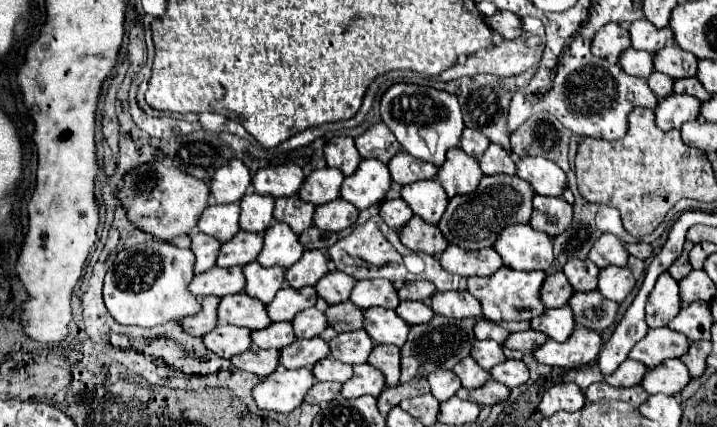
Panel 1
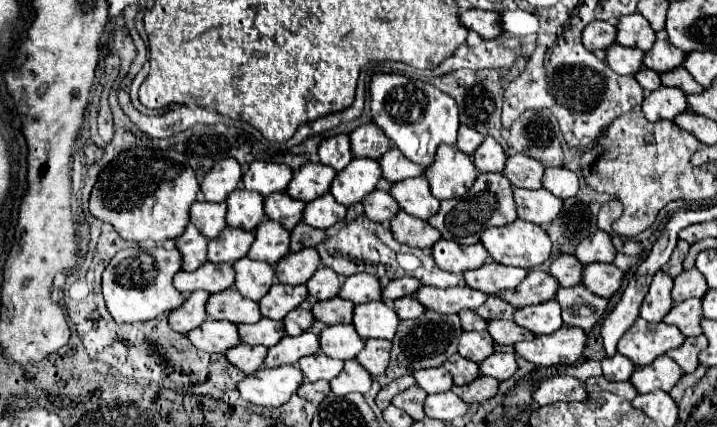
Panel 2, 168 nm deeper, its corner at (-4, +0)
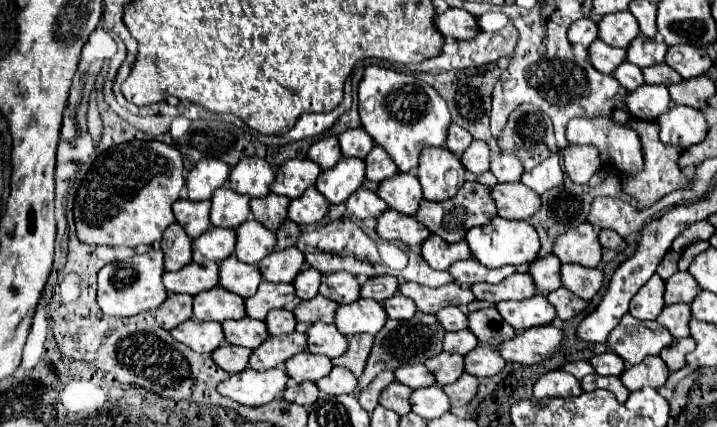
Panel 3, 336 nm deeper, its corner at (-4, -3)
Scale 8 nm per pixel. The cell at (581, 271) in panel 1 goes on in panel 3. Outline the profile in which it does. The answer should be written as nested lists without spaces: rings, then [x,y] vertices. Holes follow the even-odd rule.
[[[550,254],[546,258],[540,258],[530,264],[530,274],[534,278],[534,284],[538,286],[540,294],[552,292],[560,288],[560,260],[556,254]]]

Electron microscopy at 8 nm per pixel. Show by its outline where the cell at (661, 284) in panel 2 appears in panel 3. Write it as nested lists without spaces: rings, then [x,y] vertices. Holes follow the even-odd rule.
[[[654,274],[632,298],[630,314],[638,320],[656,320],[664,308],[664,280]]]

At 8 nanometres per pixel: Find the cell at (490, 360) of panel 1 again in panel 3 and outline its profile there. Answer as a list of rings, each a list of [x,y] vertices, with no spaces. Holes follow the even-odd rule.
[[[470,330],[446,332],[446,336],[444,336],[444,350],[446,352],[452,352],[452,354],[466,356],[476,346],[478,346],[478,340],[476,340],[474,332],[470,332]]]

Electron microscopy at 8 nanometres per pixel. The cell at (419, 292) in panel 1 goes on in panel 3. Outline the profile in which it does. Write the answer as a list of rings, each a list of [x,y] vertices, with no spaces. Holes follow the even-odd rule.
[[[376,276],[376,278],[370,278],[364,286],[362,286],[362,298],[372,298],[376,302],[384,302],[386,298],[394,296],[398,292],[398,278],[394,276]]]

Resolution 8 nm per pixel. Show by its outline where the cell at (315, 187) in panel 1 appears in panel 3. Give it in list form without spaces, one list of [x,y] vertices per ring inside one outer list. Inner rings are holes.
[[[288,160],[276,172],[272,192],[294,200],[316,184],[316,176],[320,176],[320,172],[320,166],[312,160]]]

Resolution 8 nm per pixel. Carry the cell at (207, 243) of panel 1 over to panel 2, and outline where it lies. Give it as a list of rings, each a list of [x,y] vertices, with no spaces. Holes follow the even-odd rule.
[[[188,223],[184,233],[176,239],[176,249],[182,255],[182,269],[184,271],[194,271],[206,261],[206,257],[204,257],[206,245],[208,245],[206,237],[200,237],[200,231],[194,229],[192,223]]]

